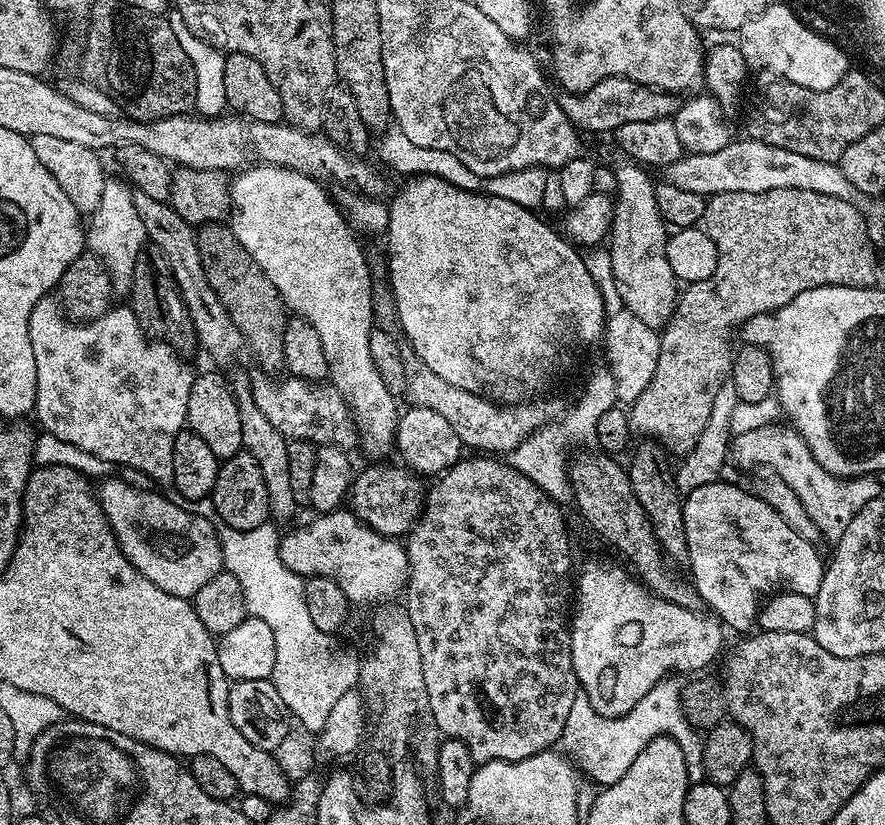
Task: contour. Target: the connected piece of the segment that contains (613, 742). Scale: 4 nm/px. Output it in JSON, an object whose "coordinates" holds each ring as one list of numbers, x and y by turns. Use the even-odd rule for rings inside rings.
{"coordinates":[[668,683,655,684,646,694,646,698,639,700,634,710,624,716,598,714,583,694,576,695,570,718,566,718,562,748,575,761,581,773,589,772,600,786,618,782,618,778,622,778,622,774,630,770,634,758,638,758,638,754,646,750,649,742,659,736,672,736,684,751,689,784,705,783,704,741,701,733,693,728,684,716,684,709,680,706,681,685]]}

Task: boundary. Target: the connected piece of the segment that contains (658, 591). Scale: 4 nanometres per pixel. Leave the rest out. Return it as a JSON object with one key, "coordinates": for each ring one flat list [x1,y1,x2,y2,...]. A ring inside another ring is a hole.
{"coordinates":[[588,450,575,453,568,469,568,479,572,481,574,504,580,507,585,522,625,556,623,559,631,565,635,575,643,581,649,592,683,608,699,609,702,599,696,592,696,585,685,577,684,581,682,577,675,576,670,569,664,568,666,557,660,551,656,535,652,533,646,510,642,510,642,502,638,502,634,494,625,465,623,463,620,465,616,461,619,459,611,455,601,454,599,451,596,451,597,453,584,451]]}

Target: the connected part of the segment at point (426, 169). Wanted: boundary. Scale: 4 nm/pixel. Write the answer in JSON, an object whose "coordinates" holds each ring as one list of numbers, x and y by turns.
{"coordinates":[[395,126,386,128,381,136,383,136,380,142,381,156,394,171,402,173,402,176,434,175,458,186,459,189,506,198,507,201,512,201,523,208,534,210,542,205,547,169,526,167,522,170,507,171,506,174,484,177,474,173,474,170,470,170,454,154,447,153,446,150,427,149,424,146,415,145,400,128]]}

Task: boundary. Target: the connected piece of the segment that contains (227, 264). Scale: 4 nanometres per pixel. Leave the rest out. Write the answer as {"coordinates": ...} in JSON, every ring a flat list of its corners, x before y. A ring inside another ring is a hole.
{"coordinates":[[224,222,201,224,196,228,198,254,202,254,202,270,218,294,222,306,230,314,234,326,244,335,247,351,260,363,259,371,264,374,280,374,285,371,282,354,282,338,290,319,284,299,278,294,274,282,266,278,262,266,250,258,246,246,238,242,231,227]]}

